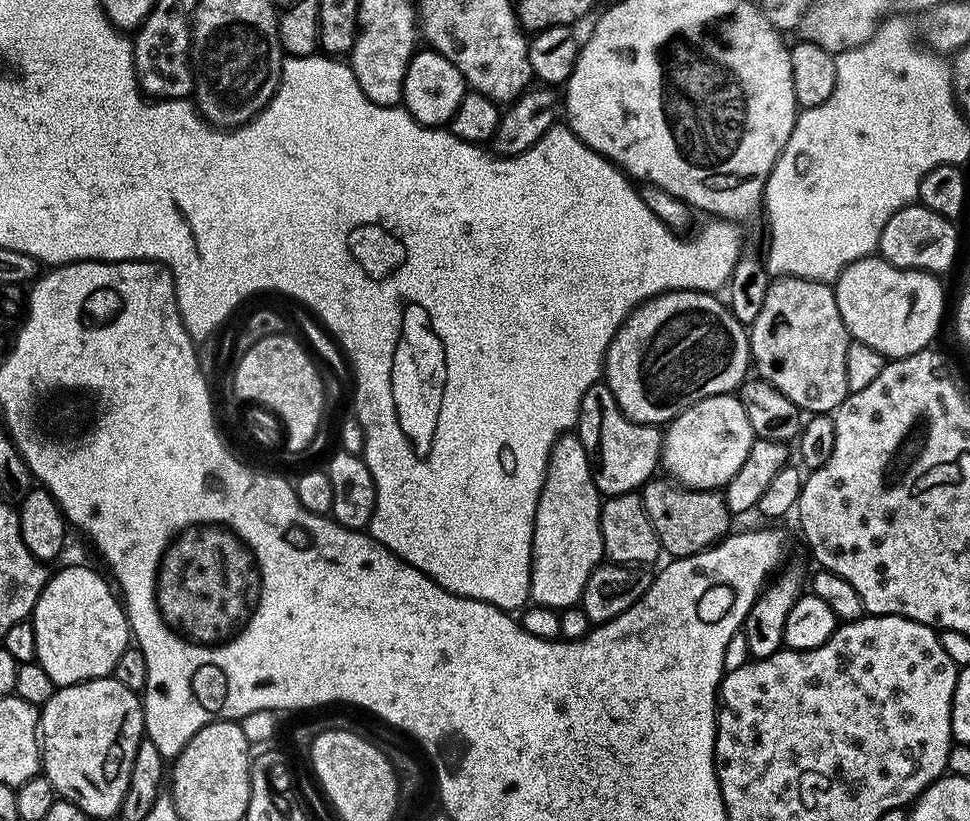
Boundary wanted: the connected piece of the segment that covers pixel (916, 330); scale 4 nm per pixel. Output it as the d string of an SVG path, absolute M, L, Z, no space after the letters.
M878 254L863 256L850 262L834 281L838 314L846 326L849 337L858 342L866 342L878 354L888 360L901 360L910 354L918 354L929 347L940 328L940 319L944 316L944 288L931 272L919 272L913 268L899 268L886 262Z

